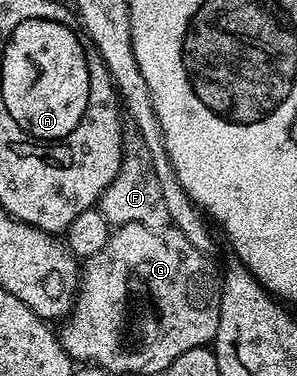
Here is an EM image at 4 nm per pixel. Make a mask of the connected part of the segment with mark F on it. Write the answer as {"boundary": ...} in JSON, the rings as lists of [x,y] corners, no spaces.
{"boundary":[[[137,133],[126,134],[124,140],[125,156],[121,159],[121,168],[115,181],[111,181],[111,185],[107,185],[107,189],[101,194],[100,211],[110,225],[138,223],[156,231],[168,228],[170,219],[167,206],[163,201],[162,190],[159,189],[155,169],[152,168],[149,151],[144,147],[144,142]]]}

